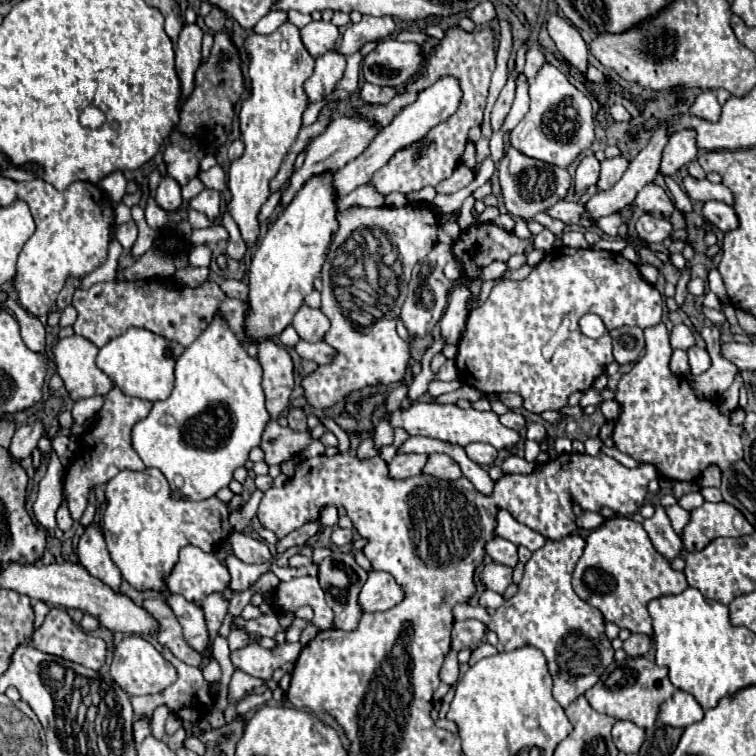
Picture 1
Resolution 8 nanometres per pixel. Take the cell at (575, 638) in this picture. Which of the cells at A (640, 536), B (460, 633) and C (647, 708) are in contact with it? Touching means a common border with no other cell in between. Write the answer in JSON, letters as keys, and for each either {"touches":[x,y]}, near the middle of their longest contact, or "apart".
{"A":{"touches":[575,591]},"B":{"touches":[474,618]},"C":{"touches":[598,678]}}

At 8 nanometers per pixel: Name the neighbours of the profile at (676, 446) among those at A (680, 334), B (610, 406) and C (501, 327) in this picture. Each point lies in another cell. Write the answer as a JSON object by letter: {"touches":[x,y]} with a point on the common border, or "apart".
{"A":{"touches":[669,341]},"B":{"touches":[620,409]},"C":{"touches":[651,326]}}

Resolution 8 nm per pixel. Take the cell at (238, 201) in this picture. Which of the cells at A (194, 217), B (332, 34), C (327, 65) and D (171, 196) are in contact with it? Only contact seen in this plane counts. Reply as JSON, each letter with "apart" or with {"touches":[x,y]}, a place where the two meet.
{"A":"apart","B":{"touches":[305,45]},"C":{"touches":[306,80]},"D":"apart"}

